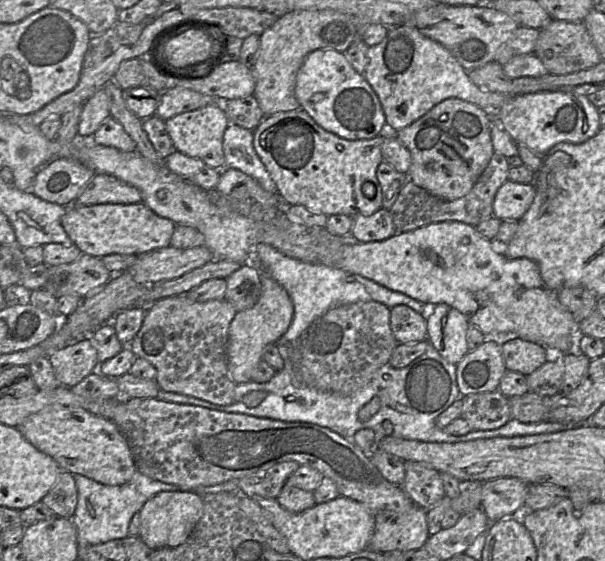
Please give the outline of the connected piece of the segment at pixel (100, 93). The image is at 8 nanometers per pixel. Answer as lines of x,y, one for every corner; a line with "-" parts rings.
101,88
82,105
78,135
81,138
92,138
108,117
110,117
109,97
105,89

